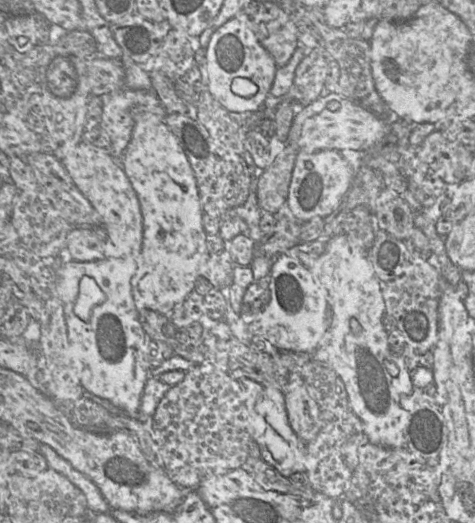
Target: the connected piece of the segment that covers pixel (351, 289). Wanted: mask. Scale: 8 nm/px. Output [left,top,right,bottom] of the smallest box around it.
[284,234,413,448]

